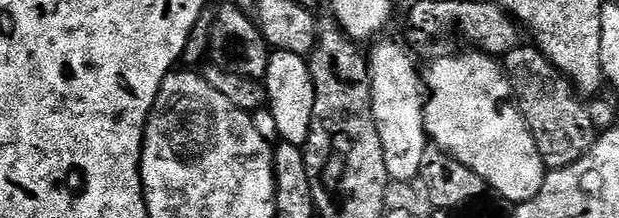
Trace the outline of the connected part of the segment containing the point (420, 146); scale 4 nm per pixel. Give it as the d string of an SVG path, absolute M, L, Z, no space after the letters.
M385 40L368 51L374 123L377 124L385 155L385 168L392 181L409 182L419 178L422 157L429 148L424 124L426 85L410 54L399 44Z

